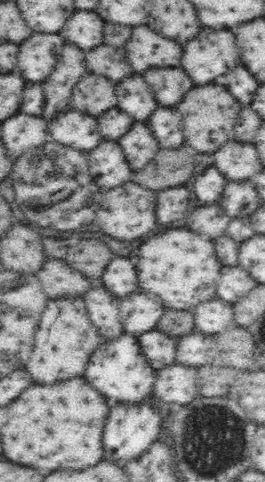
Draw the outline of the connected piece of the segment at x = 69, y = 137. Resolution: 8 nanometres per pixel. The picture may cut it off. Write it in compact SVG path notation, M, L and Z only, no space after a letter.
M77 110L57 114L57 118L49 122L49 134L58 143L81 151L93 150L101 142L97 120Z

